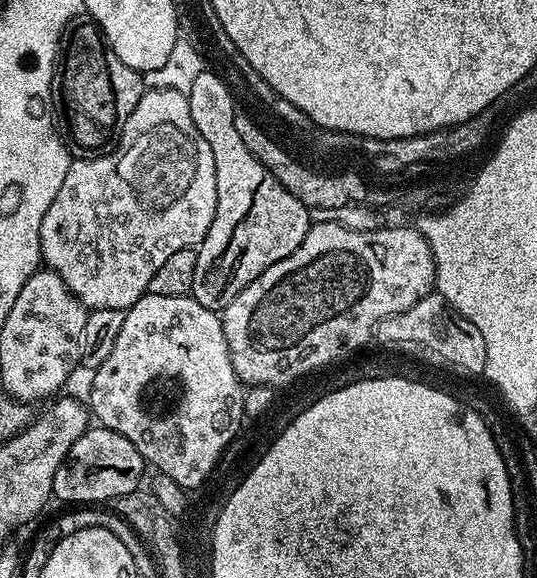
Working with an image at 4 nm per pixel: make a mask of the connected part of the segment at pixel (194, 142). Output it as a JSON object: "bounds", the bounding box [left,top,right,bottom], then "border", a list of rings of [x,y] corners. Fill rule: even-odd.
{"bounds":[40,89,216,311],"border":[[[176,89],[143,90],[132,117],[122,130],[126,148],[111,150],[99,159],[74,159],[60,193],[52,197],[44,221],[40,221],[42,263],[55,271],[68,289],[90,311],[126,310],[150,290],[156,269],[176,253],[176,249],[197,248],[212,225],[216,213],[216,165],[212,149],[192,121],[186,96]]]}

